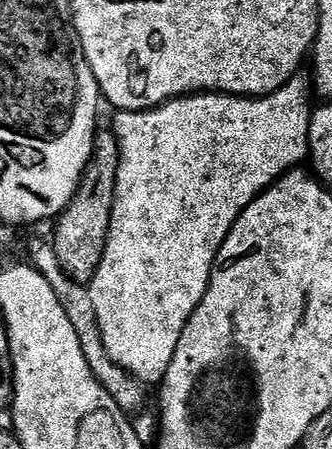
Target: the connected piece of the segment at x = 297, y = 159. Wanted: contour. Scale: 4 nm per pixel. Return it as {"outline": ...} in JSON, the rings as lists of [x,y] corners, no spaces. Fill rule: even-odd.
{"outline":[[[305,75],[292,77],[287,84],[280,86],[267,96],[251,98],[248,96],[229,96],[223,92],[195,92],[192,96],[180,96],[170,100],[158,108],[149,108],[143,112],[115,111],[112,131],[118,140],[120,162],[116,174],[116,194],[112,206],[112,218],[108,230],[108,242],[104,250],[104,258],[100,258],[100,266],[88,285],[92,294],[92,306],[96,309],[96,322],[100,322],[100,338],[104,338],[104,350],[108,350],[108,358],[116,362],[116,366],[130,372],[141,384],[147,386],[161,385],[164,374],[168,374],[168,366],[172,362],[172,354],[176,354],[176,342],[180,342],[180,334],[184,334],[184,326],[188,318],[200,306],[204,294],[208,290],[210,275],[214,269],[214,260],[218,256],[220,246],[228,238],[238,215],[253,202],[256,197],[272,187],[285,172],[293,172],[307,163],[310,147],[308,146],[308,130],[312,103],[312,84]]]}

